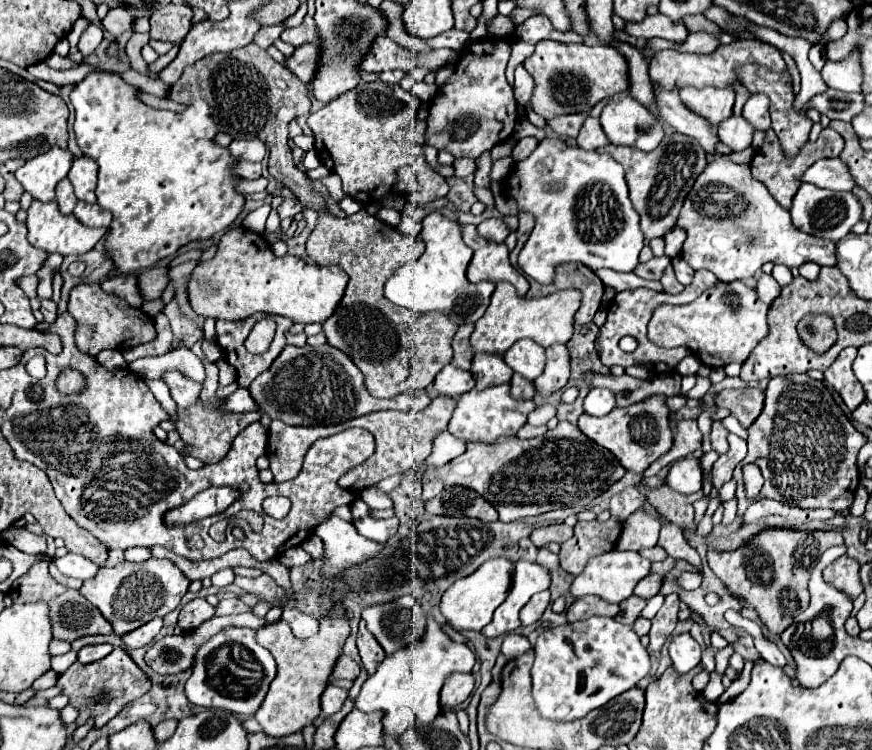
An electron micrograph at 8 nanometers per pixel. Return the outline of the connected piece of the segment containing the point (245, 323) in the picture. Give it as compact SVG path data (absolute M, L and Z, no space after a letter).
M253 315L253 317L247 317L243 321L217 321L217 343L225 351L227 363L237 369L237 383L239 383L239 387L249 387L251 381L259 373L263 373L265 369L269 369L269 365L273 363L273 359L287 345L285 331L293 325L291 319L275 315L277 333L275 333L275 339L273 339L269 351L263 353L263 355L253 355L253 353L249 353L245 349L243 343L245 343L249 331L253 329L253 325L259 319L261 319L259 315Z

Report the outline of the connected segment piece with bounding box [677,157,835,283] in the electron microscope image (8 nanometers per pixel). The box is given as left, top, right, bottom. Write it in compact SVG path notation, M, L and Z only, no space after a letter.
M721 157L711 161L705 167L705 171L697 177L691 193L685 199L685 205L677 219L677 225L687 231L687 239L683 243L681 257L695 271L709 269L723 283L753 277L753 273L757 269L761 269L761 265L767 261L783 263L787 267L799 267L805 261L815 261L819 265L835 265L835 243L833 241L813 237L813 235L803 233L797 227L793 227L789 211L783 209L771 197L771 193L767 191L767 187L761 181L753 179L749 165L737 165L737 163L731 163Z

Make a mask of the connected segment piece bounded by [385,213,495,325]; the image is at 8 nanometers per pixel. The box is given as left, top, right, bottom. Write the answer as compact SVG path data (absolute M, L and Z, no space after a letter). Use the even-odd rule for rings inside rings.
M431 213L423 219L421 239L425 243L425 253L417 261L401 265L393 277L389 277L385 283L385 297L413 313L441 311L457 325L475 323L485 313L495 287L473 287L467 281L465 271L473 257L473 249L463 243L459 225L441 213Z

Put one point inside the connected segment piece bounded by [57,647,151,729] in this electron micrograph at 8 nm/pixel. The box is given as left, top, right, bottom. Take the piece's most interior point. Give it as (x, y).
(100, 690)

